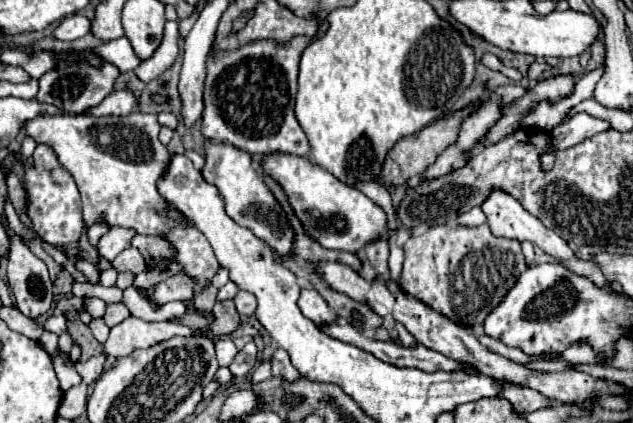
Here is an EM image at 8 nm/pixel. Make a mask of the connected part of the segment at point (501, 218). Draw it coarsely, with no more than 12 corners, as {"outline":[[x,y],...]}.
{"outline":[[506,192],[482,204],[494,236],[540,246],[568,270],[612,292],[592,260],[556,232]]}

